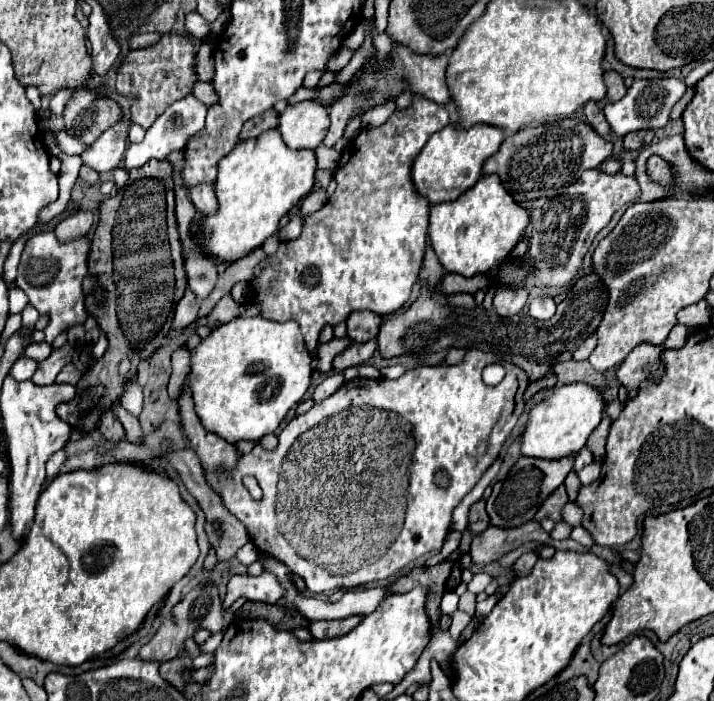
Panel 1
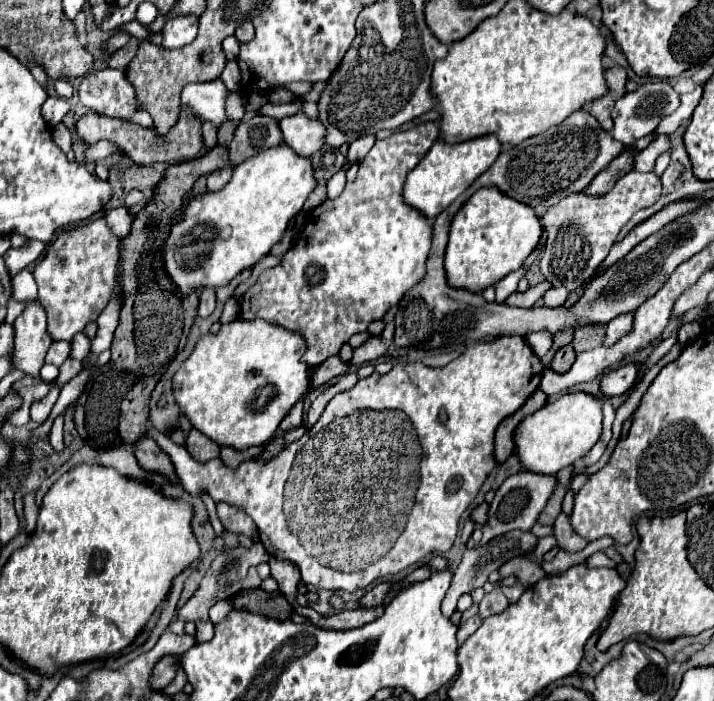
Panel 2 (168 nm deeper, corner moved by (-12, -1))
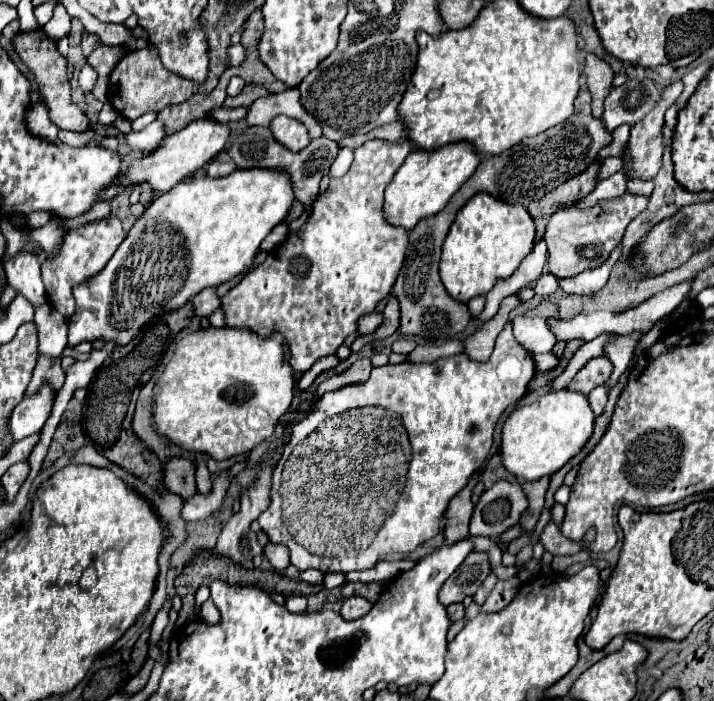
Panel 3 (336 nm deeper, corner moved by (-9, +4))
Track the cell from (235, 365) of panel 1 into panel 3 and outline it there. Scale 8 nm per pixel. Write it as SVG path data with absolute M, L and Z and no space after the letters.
M207 328L183 336L153 388L153 428L157 428L157 434L169 444L181 446L191 454L203 452L213 460L251 452L257 444L273 436L279 418L291 406L295 380L287 358L285 342L279 334L261 338L249 330Z

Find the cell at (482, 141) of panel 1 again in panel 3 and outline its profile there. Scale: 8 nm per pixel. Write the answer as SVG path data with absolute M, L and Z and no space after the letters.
M457 142L443 146L433 152L413 150L401 168L395 172L391 184L385 190L385 204L383 204L383 216L389 224L401 226L405 230L411 230L421 218L431 216L445 208L449 198L461 188L461 184L475 172L479 164L477 152L467 142Z

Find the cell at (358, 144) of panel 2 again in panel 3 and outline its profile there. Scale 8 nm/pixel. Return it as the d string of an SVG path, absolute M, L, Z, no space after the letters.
M341 148L337 158L331 164L331 178L341 178L349 170L351 162L353 162L353 150L351 148Z

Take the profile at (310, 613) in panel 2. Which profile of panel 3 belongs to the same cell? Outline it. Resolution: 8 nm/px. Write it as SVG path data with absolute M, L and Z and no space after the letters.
M351 596L343 602L341 606L341 616L345 620L357 620L361 616L365 616L371 610L371 602L365 600L363 596Z

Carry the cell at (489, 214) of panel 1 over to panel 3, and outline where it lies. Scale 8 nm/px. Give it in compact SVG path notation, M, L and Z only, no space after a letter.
M487 194L473 196L457 214L441 252L441 282L457 302L485 296L497 280L509 278L523 258L533 250L535 224L521 204L505 204Z

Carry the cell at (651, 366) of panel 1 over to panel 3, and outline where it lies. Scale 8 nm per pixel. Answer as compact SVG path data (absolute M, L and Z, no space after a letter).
M591 358L577 374L575 378L569 382L569 390L577 390L581 394L589 394L595 386L607 384L609 376L611 376L611 362L607 358Z

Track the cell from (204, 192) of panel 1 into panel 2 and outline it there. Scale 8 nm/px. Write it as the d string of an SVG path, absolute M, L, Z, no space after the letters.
M226 167L222 171L214 171L208 175L208 191L220 191L232 177L232 167Z

